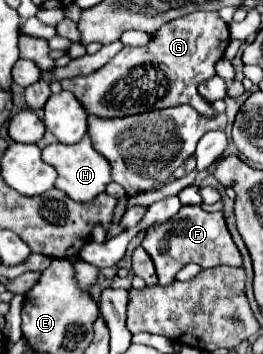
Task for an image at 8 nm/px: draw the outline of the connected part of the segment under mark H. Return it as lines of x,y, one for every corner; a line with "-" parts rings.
84,136
78,144
66,146
66,144
50,144
42,150
42,158
44,162
52,164
58,172
58,180
56,180
56,188
62,190
64,194
68,194
74,202
90,202
94,200
98,194
102,194
110,182
110,164
108,160
98,154
92,148
92,142
88,136

